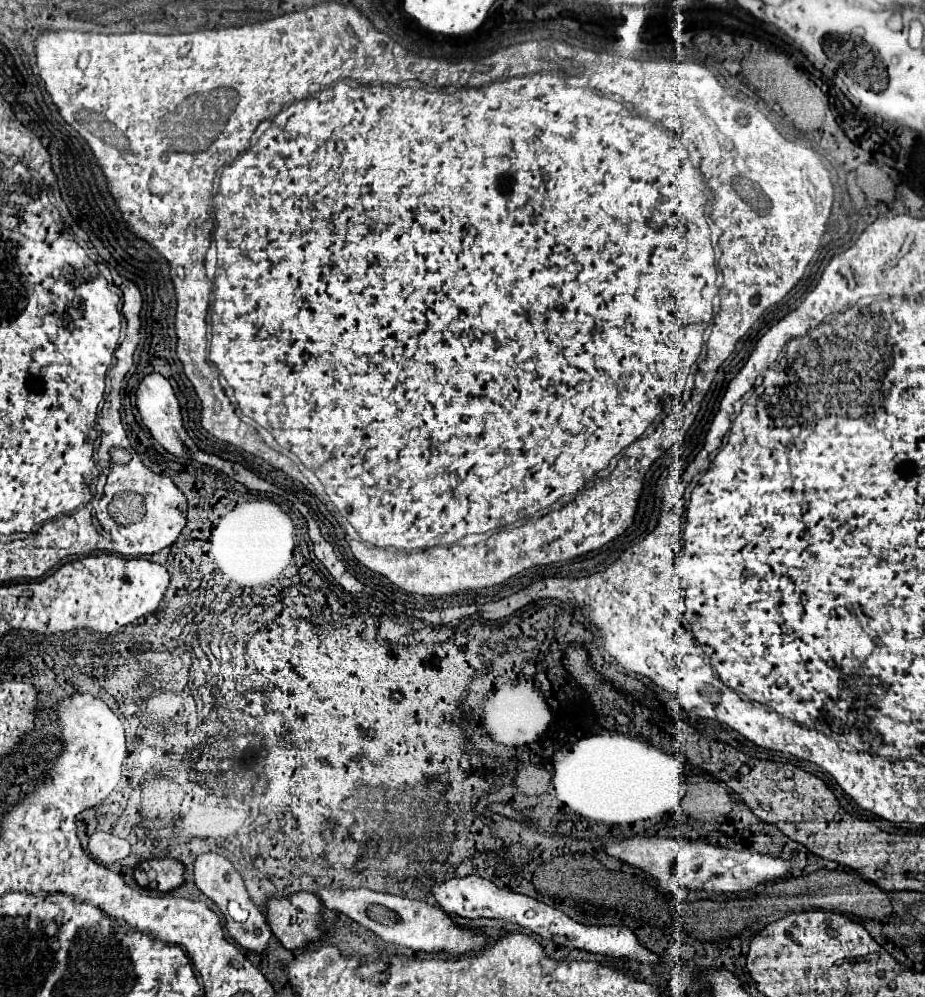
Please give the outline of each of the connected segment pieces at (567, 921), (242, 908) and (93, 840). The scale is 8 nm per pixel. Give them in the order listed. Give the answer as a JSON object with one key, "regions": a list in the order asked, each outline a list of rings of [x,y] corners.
{"regions":[[[[468,875],[468,877],[454,877],[450,881],[438,883],[430,889],[432,897],[436,899],[436,903],[440,905],[442,911],[446,911],[448,915],[456,913],[460,917],[466,919],[478,919],[478,917],[490,917],[490,919],[508,919],[536,935],[540,935],[542,939],[550,939],[558,945],[564,947],[576,947],[576,949],[584,949],[584,951],[592,951],[592,953],[608,953],[614,957],[630,957],[648,965],[654,965],[658,961],[658,957],[654,953],[650,953],[648,949],[644,949],[636,935],[624,927],[624,925],[616,925],[616,927],[586,927],[580,925],[576,921],[572,921],[568,915],[564,915],[562,911],[544,905],[532,897],[514,893],[514,891],[504,891],[500,887],[496,887],[492,881],[482,879],[478,875]]],[[[202,853],[202,855],[198,855],[194,859],[194,883],[224,913],[226,929],[228,929],[230,937],[236,943],[240,943],[244,949],[256,951],[256,953],[262,953],[266,949],[266,945],[268,945],[268,941],[272,937],[270,935],[270,927],[266,923],[266,917],[262,917],[264,913],[248,897],[244,881],[242,881],[240,873],[232,867],[230,861],[226,861],[222,855],[216,855],[216,853]]],[[[96,831],[88,841],[88,851],[96,861],[108,865],[108,863],[118,863],[124,857],[128,857],[130,843],[112,833]]]]}

